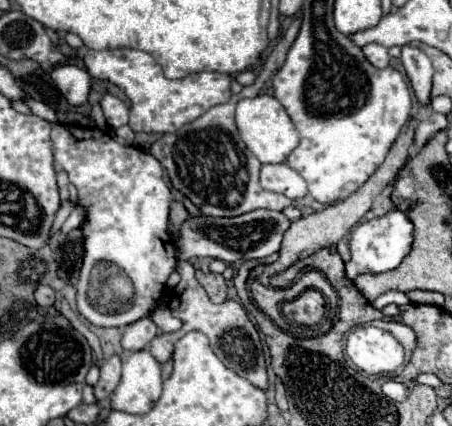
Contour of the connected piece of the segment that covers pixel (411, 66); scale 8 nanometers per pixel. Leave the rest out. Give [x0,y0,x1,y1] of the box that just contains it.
[401,45,433,105]

